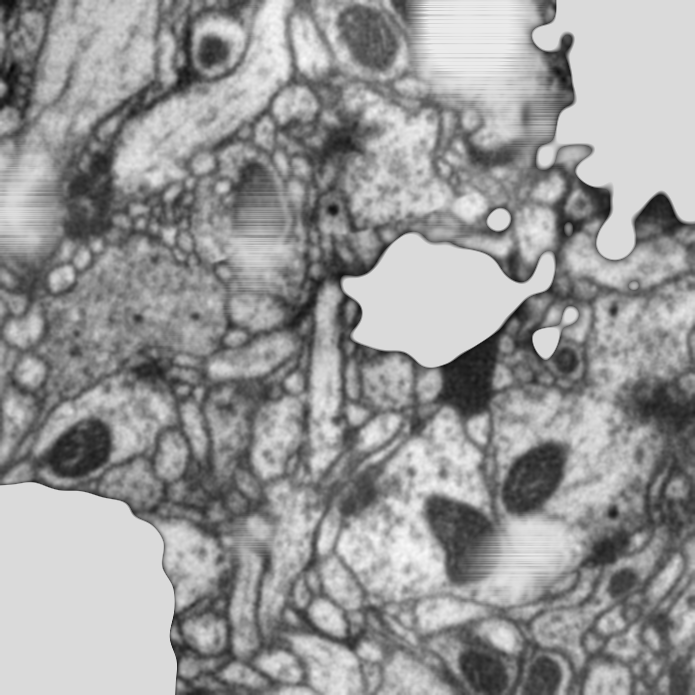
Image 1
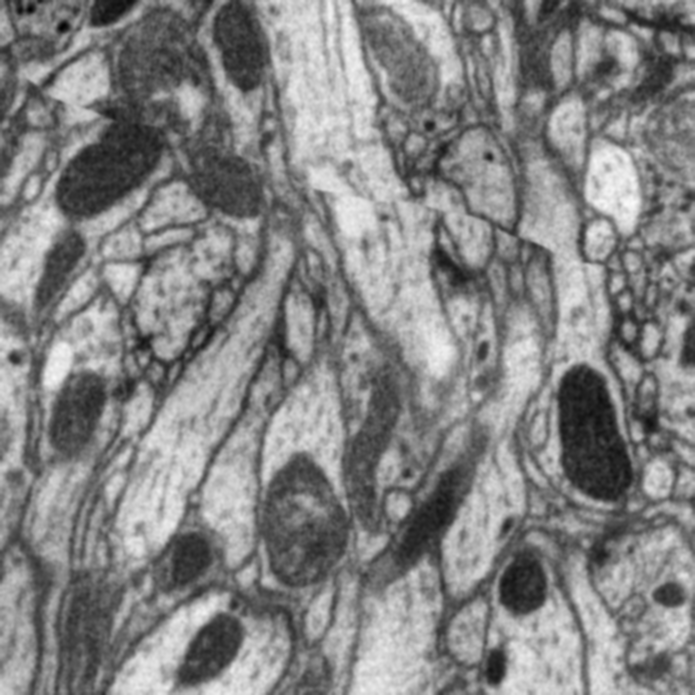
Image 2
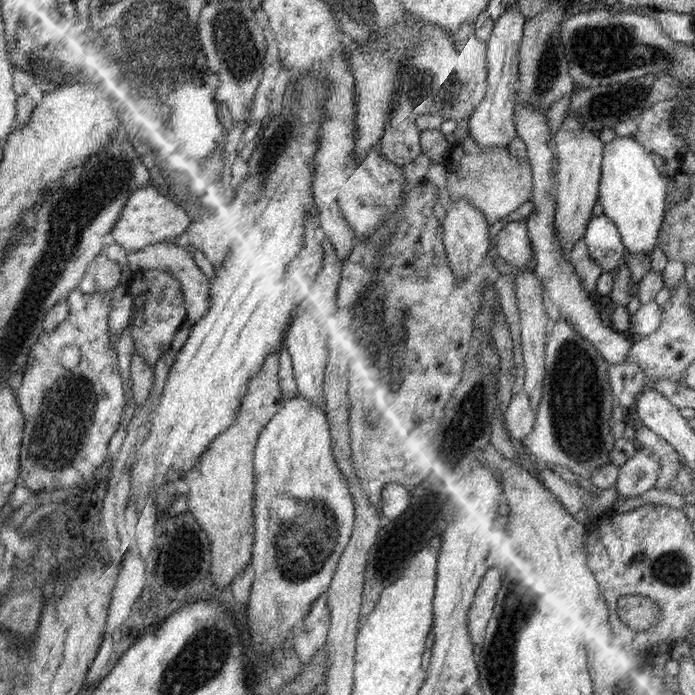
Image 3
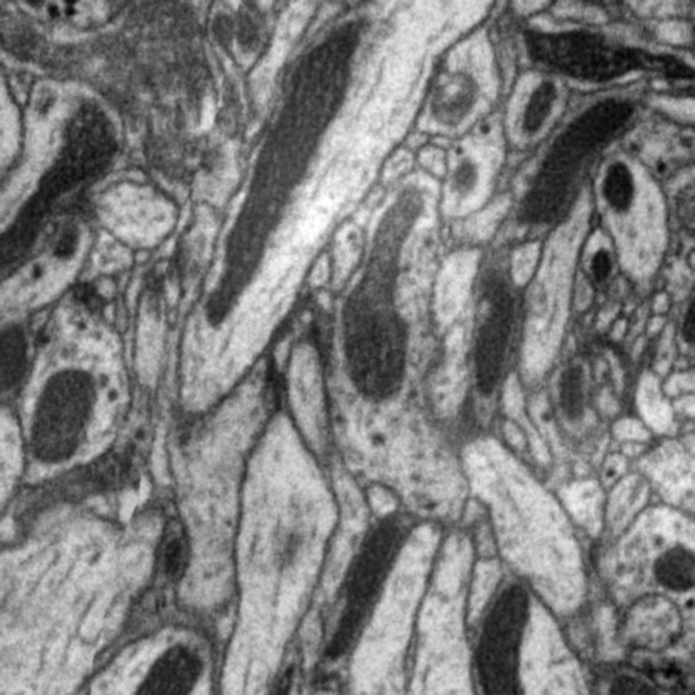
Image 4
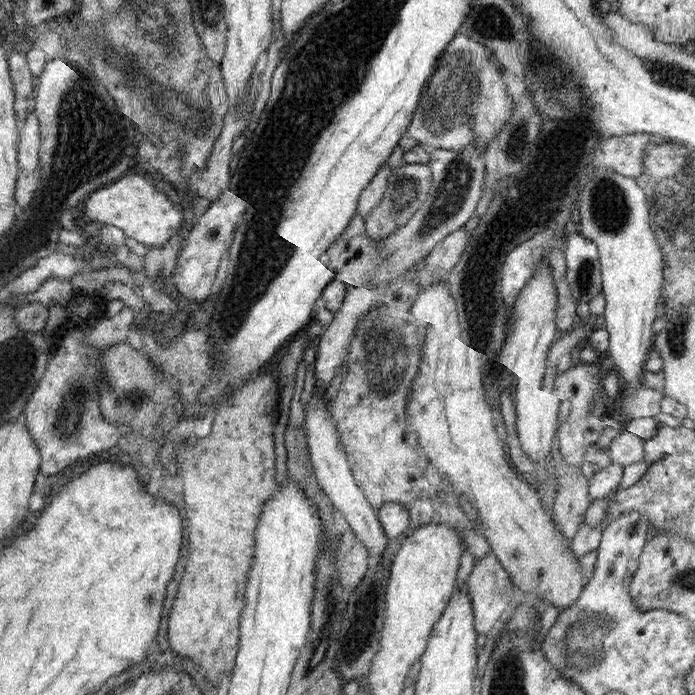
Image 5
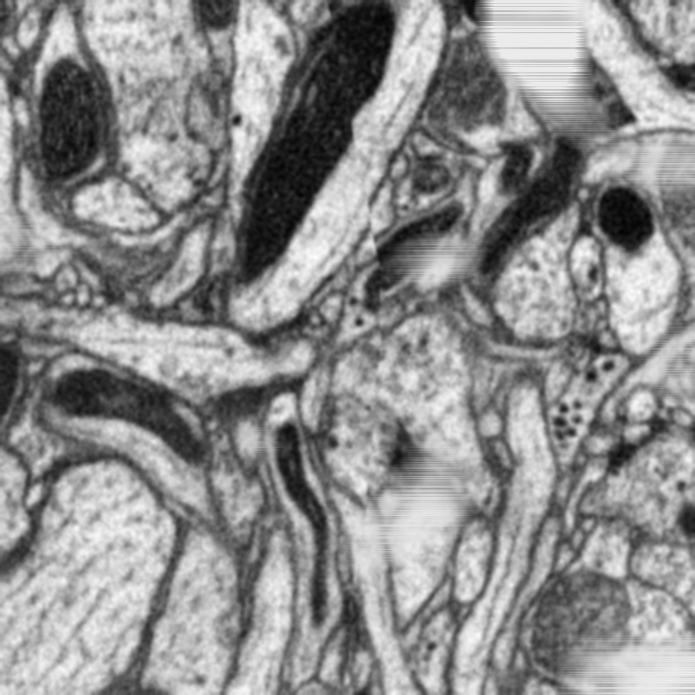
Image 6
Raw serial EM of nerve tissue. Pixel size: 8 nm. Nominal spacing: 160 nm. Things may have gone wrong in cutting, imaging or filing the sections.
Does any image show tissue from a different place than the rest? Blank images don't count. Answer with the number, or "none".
1

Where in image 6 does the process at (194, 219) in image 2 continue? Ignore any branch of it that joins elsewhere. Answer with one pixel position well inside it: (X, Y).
(112, 202)

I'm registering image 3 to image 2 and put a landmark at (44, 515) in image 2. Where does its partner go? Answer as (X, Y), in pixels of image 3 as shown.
(30, 526)

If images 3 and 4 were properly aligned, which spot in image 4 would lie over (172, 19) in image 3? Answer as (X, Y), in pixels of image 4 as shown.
(182, 24)

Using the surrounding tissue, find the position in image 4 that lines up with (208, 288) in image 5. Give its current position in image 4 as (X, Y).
(200, 272)

